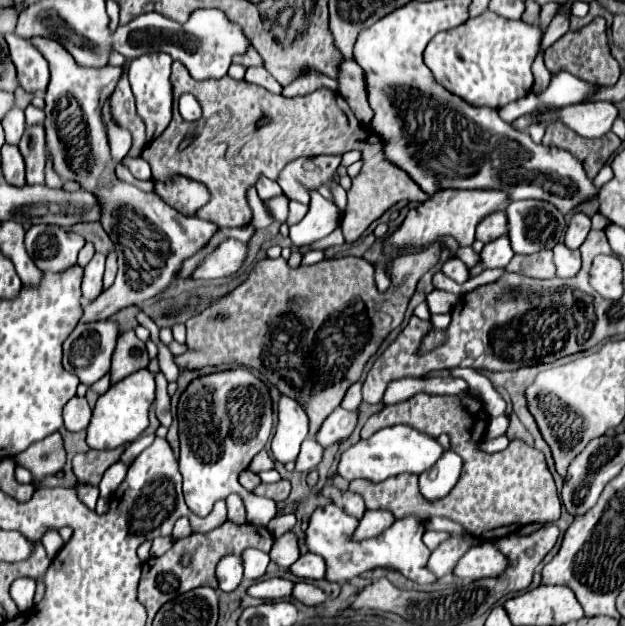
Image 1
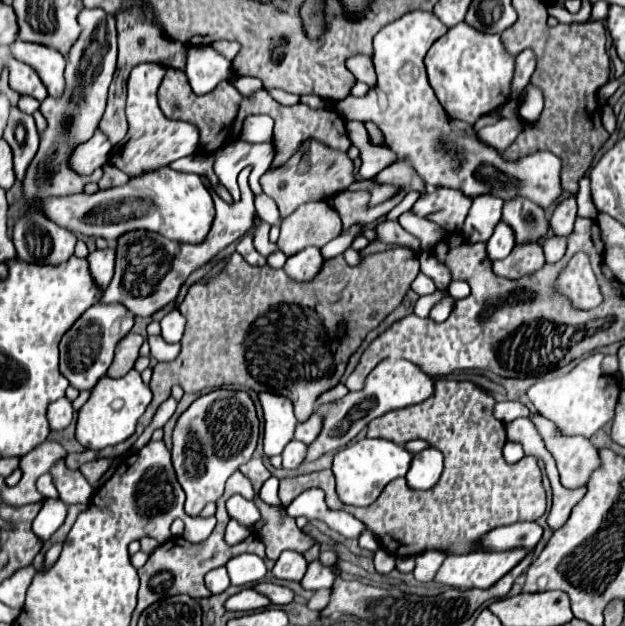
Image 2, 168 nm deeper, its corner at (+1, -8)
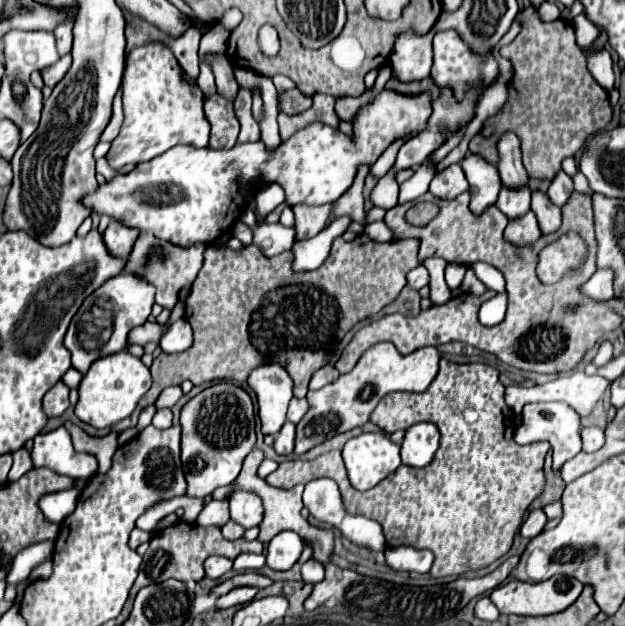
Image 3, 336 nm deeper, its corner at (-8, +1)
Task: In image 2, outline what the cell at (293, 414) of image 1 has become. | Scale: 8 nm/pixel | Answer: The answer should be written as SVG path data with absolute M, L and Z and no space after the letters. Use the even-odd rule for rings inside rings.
M259 393L259 401L263 405L265 415L265 437L263 449L267 457L275 457L283 453L289 441L295 439L297 419L293 413L293 405L289 399L273 393Z

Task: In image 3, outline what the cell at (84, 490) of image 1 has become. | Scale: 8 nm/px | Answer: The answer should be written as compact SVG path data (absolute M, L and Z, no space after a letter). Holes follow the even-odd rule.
M64 426L36 434L32 446L32 462L34 466L46 466L58 474L88 480L98 470L98 462L92 454L76 452L70 434Z

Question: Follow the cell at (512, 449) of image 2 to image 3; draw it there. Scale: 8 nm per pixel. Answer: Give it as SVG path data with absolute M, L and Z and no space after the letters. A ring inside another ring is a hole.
M532 402L522 408L522 424L515 430L513 438L518 444L532 444L538 440L546 440L554 448L554 462L566 462L572 456L576 456L582 448L580 416L564 402Z

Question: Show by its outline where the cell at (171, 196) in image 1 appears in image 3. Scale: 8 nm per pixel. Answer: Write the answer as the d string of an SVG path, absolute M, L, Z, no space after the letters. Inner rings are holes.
M382 88L372 94L370 102L358 108L356 116L352 118L352 132L354 136L342 134L340 130L326 126L322 122L312 122L292 134L288 140L282 140L278 148L268 150L264 142L246 142L236 144L224 150L212 148L194 148L194 146L174 146L164 154L156 156L154 160L138 164L130 174L122 174L112 178L110 182L98 186L94 194L88 194L82 202L98 214L108 214L112 220L122 222L124 226L136 228L140 232L152 232L156 238L172 242L176 246L188 248L192 244L212 244L222 234L226 234L244 214L246 210L246 192L258 192L264 184L278 184L286 194L286 204L310 204L320 206L328 202L336 202L354 182L358 166L374 164L380 154L396 140L414 134L432 114L432 96L430 92L422 94L400 94L388 88Z

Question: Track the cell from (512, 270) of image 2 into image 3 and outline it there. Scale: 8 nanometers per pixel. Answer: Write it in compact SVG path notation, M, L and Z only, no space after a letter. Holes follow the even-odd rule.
M534 212L524 214L524 218L516 218L516 222L510 220L504 236L506 240L516 244L534 244L540 238L540 228L538 228Z

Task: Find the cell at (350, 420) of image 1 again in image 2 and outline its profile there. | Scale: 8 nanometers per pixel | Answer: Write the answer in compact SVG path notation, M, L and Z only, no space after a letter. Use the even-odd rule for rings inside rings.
M315 413L311 415L305 423L297 423L297 431L295 431L295 439L303 441L305 445L311 445L317 437L319 437L319 431L323 427L323 415Z

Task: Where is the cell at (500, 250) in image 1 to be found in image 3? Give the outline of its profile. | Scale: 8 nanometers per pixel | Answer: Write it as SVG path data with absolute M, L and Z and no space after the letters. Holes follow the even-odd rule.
M502 186L496 206L508 216L508 218L518 218L530 210L530 188L524 186L524 190L508 190Z

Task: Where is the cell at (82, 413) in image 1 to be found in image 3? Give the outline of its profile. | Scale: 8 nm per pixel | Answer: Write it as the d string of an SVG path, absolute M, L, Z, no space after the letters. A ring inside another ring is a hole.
M56 382L56 386L52 386L52 390L48 390L48 394L44 394L42 404L44 404L44 414L48 418L60 416L70 406L68 404L68 386L64 382Z

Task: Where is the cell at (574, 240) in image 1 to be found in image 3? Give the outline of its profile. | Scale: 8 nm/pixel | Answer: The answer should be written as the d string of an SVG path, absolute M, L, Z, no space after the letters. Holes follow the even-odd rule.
M560 172L560 174L556 174L556 178L552 178L546 194L548 194L548 198L550 198L556 206L562 206L562 204L570 198L572 190L574 190L574 186L572 186L570 176L564 174L564 172Z

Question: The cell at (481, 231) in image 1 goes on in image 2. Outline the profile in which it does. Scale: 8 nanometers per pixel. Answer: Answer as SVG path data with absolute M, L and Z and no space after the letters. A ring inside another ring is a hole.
M479 195L473 199L473 207L465 219L463 235L469 243L487 243L497 223L501 221L503 201L493 195Z

